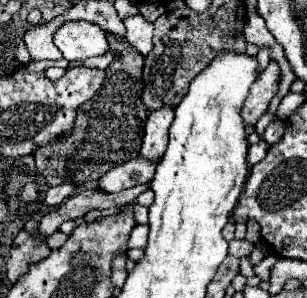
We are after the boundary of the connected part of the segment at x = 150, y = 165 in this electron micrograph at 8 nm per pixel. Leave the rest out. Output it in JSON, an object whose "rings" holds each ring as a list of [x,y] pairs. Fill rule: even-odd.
{"rings":[[[137,155],[135,159],[117,165],[109,173],[105,173],[99,179],[99,189],[111,193],[111,191],[123,191],[137,183],[149,183],[155,175],[157,165],[159,159],[143,159],[141,155]]]}

